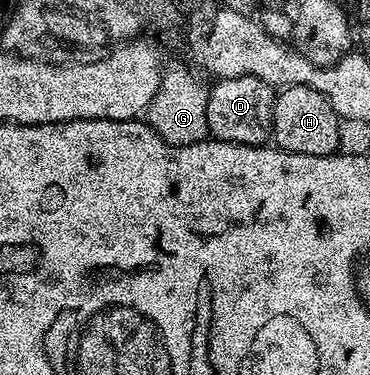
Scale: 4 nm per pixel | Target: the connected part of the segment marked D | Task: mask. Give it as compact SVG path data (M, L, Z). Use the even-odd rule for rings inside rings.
M243 75L233 79L222 79L213 82L208 91L208 104L206 105L206 121L211 138L221 139L223 143L244 143L248 147L258 147L267 144L273 138L272 118L277 92L266 81L258 77Z

